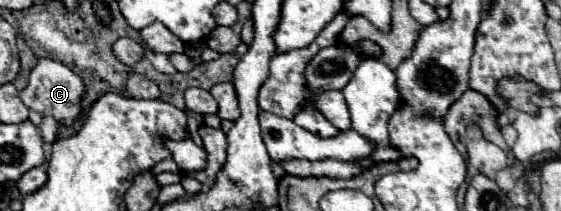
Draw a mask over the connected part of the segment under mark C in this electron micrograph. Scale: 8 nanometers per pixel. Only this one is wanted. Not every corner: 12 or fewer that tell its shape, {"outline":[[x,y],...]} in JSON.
{"outline":[[40,59],[20,99],[58,125],[78,121],[86,85],[54,59]]}

